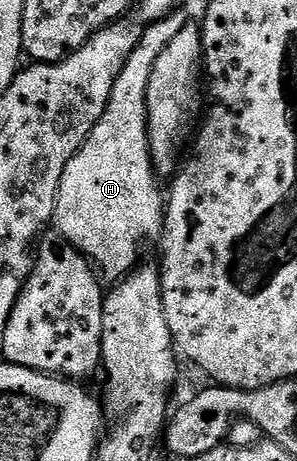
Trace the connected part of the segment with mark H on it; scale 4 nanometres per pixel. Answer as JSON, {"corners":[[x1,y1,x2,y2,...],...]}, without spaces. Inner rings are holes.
{"corners":[[116,79,111,95,99,113,99,121,92,126,91,133,83,140,83,145,80,148,78,145,68,155,67,163,59,173,53,224,54,227,59,227,56,228,58,235,64,236,88,260,98,265,101,272,103,267,104,277,107,275,122,278,132,271,131,267,139,256,139,243,150,232,160,231,165,215,165,200,162,195,159,197,159,188,155,185,157,169,151,162,151,145,147,139,144,81]]}

